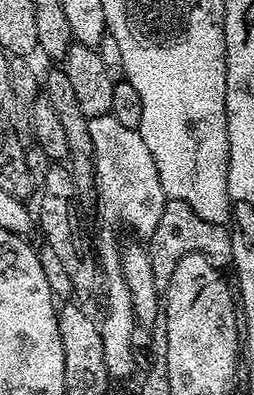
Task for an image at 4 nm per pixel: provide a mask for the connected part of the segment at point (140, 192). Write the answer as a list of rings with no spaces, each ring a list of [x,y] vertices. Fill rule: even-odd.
[[[116,114],[93,116],[89,119],[90,142],[94,142],[94,166],[96,167],[96,212],[100,215],[100,237],[96,240],[95,255],[98,268],[102,273],[102,296],[104,292],[104,313],[98,316],[102,334],[102,354],[106,357],[106,370],[116,375],[124,375],[136,366],[133,347],[127,343],[132,339],[138,327],[134,306],[130,302],[130,290],[122,278],[120,269],[120,248],[116,244],[116,232],[112,228],[122,226],[133,232],[133,237],[147,238],[158,227],[158,218],[162,218],[165,195],[162,190],[162,178],[158,178],[158,166],[154,154],[146,142],[142,142],[139,131],[123,124]]]

